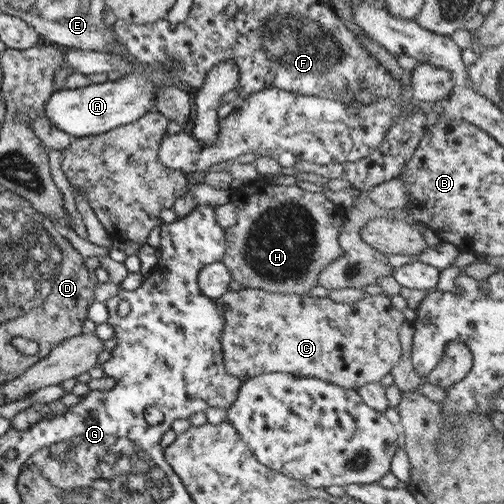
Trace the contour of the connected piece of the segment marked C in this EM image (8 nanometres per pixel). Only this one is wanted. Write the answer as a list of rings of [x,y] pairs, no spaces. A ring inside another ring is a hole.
[[[241,288],[237,291],[227,290],[219,298],[215,299],[215,306],[219,306],[219,310],[223,312],[223,327],[219,333],[219,342],[221,346],[222,364],[224,370],[234,378],[241,382],[245,382],[249,378],[264,373],[286,373],[295,377],[315,378],[322,382],[331,383],[334,386],[343,389],[352,389],[357,391],[361,386],[369,383],[377,383],[385,375],[389,374],[396,366],[400,358],[401,346],[398,340],[399,327],[406,322],[400,310],[391,306],[390,297],[383,293],[375,295],[365,295],[359,300],[350,303],[336,303],[327,297],[312,297],[310,294],[285,294],[267,292],[261,289],[245,289]]]

